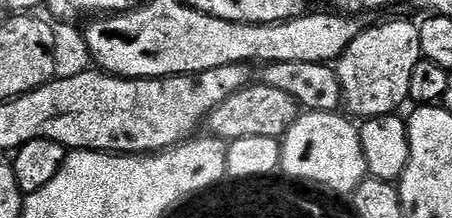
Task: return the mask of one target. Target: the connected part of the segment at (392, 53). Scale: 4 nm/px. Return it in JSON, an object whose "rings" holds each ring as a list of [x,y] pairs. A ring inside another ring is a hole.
{"rings":[[[415,21],[413,23],[384,22],[381,26],[373,24],[363,30],[358,36],[358,40],[354,40],[350,44],[350,48],[346,48],[346,52],[342,52],[342,56],[336,59],[334,69],[340,85],[340,101],[343,109],[353,119],[363,120],[377,118],[383,114],[394,114],[401,109],[399,106],[403,102],[409,101],[410,76],[414,73],[414,64],[418,64],[422,57],[418,40],[419,31],[420,27]]]}

